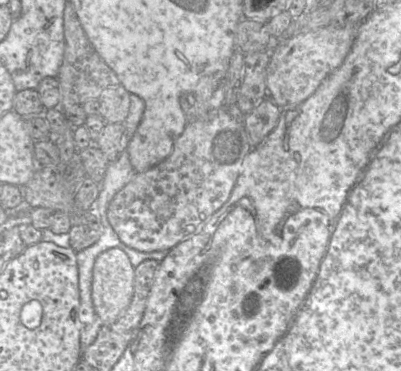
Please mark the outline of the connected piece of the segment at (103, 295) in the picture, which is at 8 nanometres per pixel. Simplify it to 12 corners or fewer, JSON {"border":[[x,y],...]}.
{"border":[[119,248],[98,255],[92,301],[103,324],[133,297],[134,266]]}

